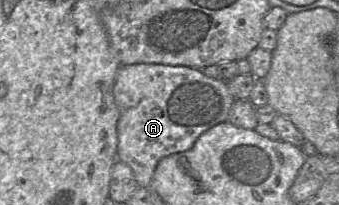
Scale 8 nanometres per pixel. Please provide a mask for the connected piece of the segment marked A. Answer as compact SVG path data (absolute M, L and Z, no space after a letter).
M146 63L121 65L115 78L113 96L120 113L117 123L117 160L132 169L138 186L143 188L149 186L162 158L191 149L205 131L228 121L229 111L235 102L228 81L224 79L209 78L198 68Z

